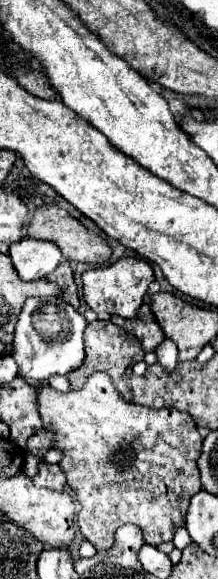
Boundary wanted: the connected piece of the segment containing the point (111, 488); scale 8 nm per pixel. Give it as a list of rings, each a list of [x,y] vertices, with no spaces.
[[[104,372],[92,374],[82,392],[70,390],[62,394],[50,386],[40,386],[36,390],[44,428],[54,432],[54,448],[64,452],[60,468],[66,474],[68,486],[76,492],[76,498],[82,504],[78,524],[84,538],[88,538],[96,550],[108,550],[114,544],[116,530],[132,522],[142,528],[148,544],[158,546],[162,542],[170,542],[174,528],[184,522],[190,498],[202,490],[200,470],[196,466],[202,438],[192,416],[176,412],[176,408],[156,410],[126,402]]]

